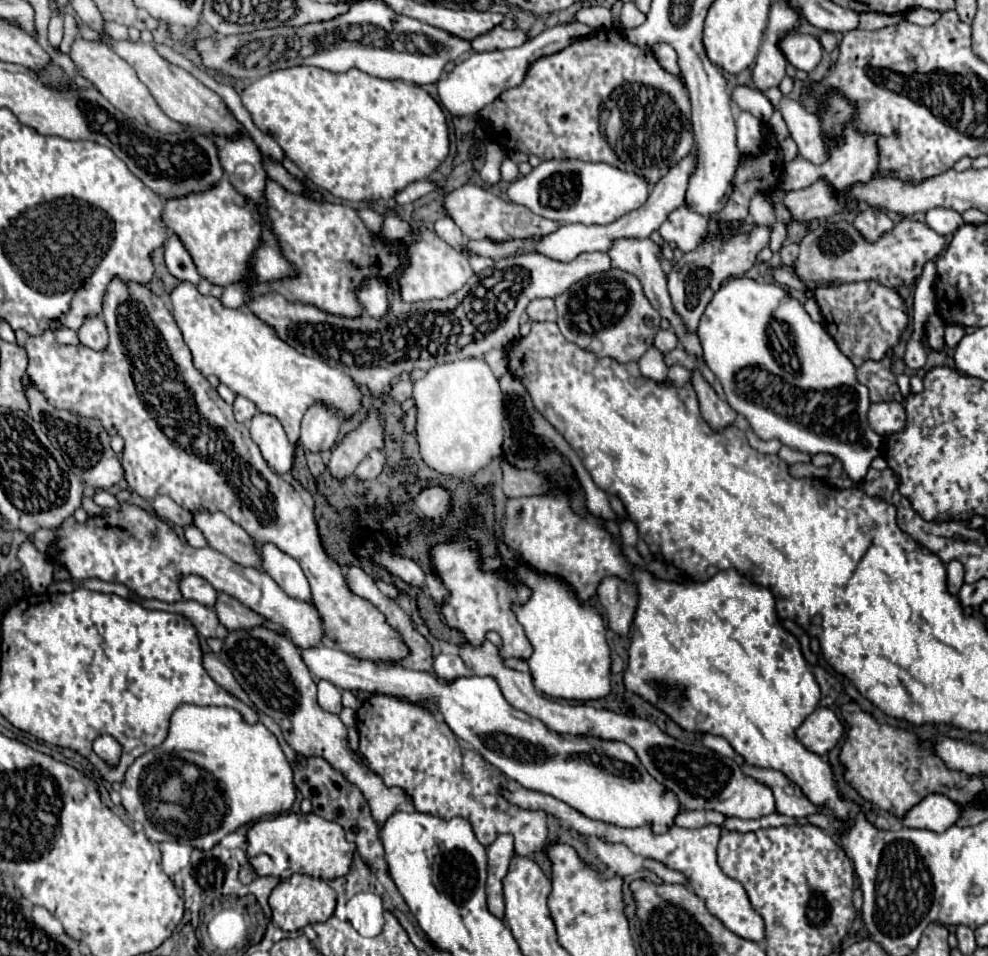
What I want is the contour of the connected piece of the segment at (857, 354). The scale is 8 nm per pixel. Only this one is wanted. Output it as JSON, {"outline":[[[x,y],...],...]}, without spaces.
{"outline":[[[875,281],[817,287],[815,299],[821,307],[823,327],[857,367],[861,365],[861,361],[877,361],[877,357],[885,357],[887,351],[897,345],[903,329],[907,327],[907,307],[899,297],[899,291],[883,287]]]}

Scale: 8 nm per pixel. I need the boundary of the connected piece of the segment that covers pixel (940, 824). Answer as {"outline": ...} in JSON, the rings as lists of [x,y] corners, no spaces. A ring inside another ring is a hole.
{"outline":[[[931,793],[923,797],[919,803],[915,803],[903,817],[899,817],[899,821],[905,827],[917,827],[917,829],[943,833],[945,829],[955,825],[959,815],[961,811],[955,801],[951,801],[945,795]]]}

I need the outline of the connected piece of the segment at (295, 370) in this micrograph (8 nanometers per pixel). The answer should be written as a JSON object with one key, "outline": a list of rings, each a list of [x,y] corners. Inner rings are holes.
{"outline":[[[179,281],[171,291],[171,307],[183,339],[193,353],[195,369],[205,377],[215,375],[233,393],[251,399],[261,413],[275,415],[285,433],[289,433],[289,441],[293,445],[299,439],[299,423],[305,407],[313,405],[313,401],[333,405],[343,417],[351,417],[357,411],[361,395],[351,377],[345,377],[345,373],[325,365],[323,361],[295,351],[255,313],[223,307],[217,297],[201,295],[189,281]]]}

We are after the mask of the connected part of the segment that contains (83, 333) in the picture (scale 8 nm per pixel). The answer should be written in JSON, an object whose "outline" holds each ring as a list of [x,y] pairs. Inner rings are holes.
{"outline":[[[87,317],[83,321],[83,325],[79,327],[77,335],[85,347],[91,347],[95,351],[105,349],[105,345],[107,345],[107,329],[105,329],[105,323],[101,317]]]}

